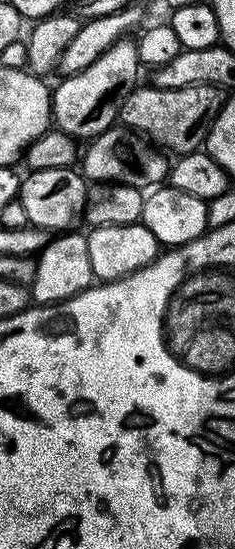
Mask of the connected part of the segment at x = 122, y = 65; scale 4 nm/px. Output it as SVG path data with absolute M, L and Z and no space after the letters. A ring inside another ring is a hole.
M123 37L112 44L99 59L94 60L91 66L68 73L64 77L67 79L59 87L54 87L51 96L51 116L54 125L76 140L82 140L82 138L95 140L99 135L108 133L112 129L111 125L117 122L117 115L120 113L123 102L130 96L132 90L136 89L138 82L135 81L139 78L139 70L141 71L141 63L138 45L130 37Z

